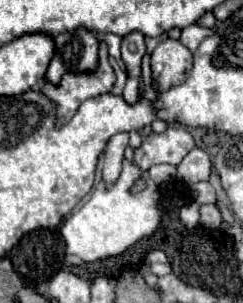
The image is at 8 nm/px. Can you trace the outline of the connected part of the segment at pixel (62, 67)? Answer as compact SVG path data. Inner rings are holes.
M79 28L73 34L59 34L55 38L55 54L51 58L45 80L59 84L67 72L93 72L99 64L97 48L99 40L85 28Z

